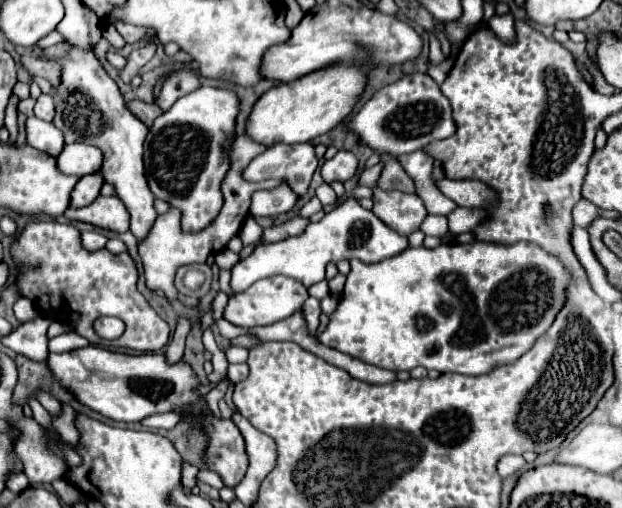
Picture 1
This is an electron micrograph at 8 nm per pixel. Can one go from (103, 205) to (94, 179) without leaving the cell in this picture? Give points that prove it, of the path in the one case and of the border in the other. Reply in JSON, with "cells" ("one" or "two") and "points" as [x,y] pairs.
{"cells":"two","points":[[69,207],[73,209],[85,208],[86,206],[89,206],[94,200],[96,200],[96,198],[98,198],[98,196],[100,195]]}

